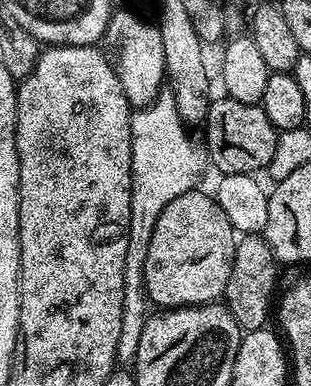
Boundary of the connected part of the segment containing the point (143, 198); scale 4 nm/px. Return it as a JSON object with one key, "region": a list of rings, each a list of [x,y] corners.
{"region":[[[162,89],[154,100],[153,105],[141,108],[129,119],[131,128],[131,172],[133,173],[133,191],[131,192],[131,224],[127,236],[127,260],[123,272],[123,328],[119,332],[118,359],[122,363],[132,363],[137,356],[139,336],[143,336],[145,320],[150,313],[151,306],[145,296],[145,277],[143,268],[147,260],[147,244],[151,244],[151,232],[155,232],[155,220],[159,220],[159,212],[175,200],[175,196],[183,196],[183,192],[194,189],[198,185],[197,177],[201,174],[201,158],[189,140],[186,123],[179,116],[179,108],[175,108],[172,89]]]}

